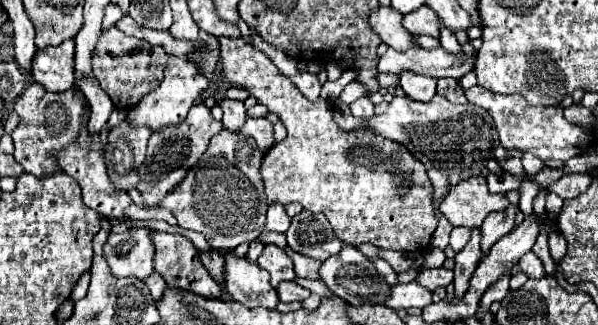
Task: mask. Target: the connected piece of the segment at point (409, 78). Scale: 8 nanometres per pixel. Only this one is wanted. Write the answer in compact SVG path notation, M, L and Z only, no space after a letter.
M413 71L399 73L399 77L401 77L401 87L407 93L407 97L425 103L425 101L429 101L435 95L437 79L425 77L425 75L417 75Z

